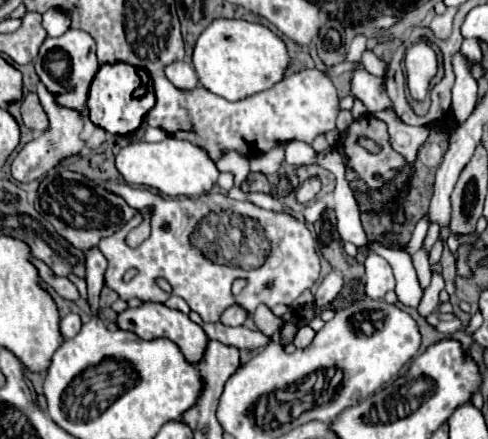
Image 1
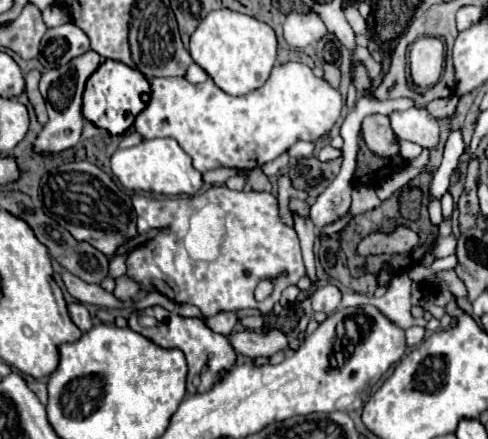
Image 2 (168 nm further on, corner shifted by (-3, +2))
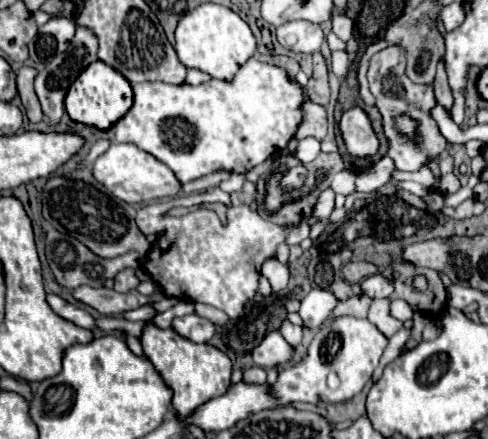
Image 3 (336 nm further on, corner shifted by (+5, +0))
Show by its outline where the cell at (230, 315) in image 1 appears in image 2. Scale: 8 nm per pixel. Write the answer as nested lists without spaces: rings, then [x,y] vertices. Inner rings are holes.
[[[216,313],[216,317],[202,317],[202,321],[220,335],[230,335],[232,327],[238,323],[236,313]]]

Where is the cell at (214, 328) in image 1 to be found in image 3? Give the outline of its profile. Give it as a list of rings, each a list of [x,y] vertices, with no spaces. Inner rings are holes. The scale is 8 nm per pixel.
[[[272,331],[264,337],[264,341],[258,347],[252,349],[252,359],[256,365],[270,369],[274,365],[288,363],[292,359],[292,353],[294,349],[286,343],[286,339],[278,331]]]

